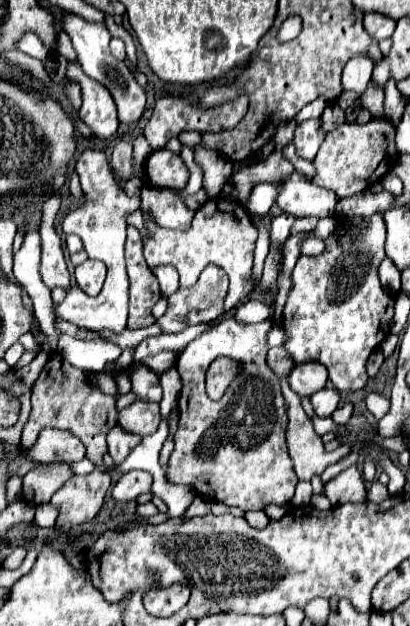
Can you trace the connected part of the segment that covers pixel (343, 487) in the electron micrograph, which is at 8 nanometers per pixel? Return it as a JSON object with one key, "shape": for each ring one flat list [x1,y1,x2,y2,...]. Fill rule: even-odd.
{"shape":[[351,466,351,468,343,470,335,480,327,482,325,484,325,496,331,500,333,506,347,504,347,502,353,502,353,504,365,502,367,500,367,488,365,488,365,482,361,478,359,468]]}

